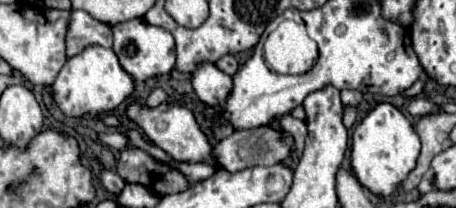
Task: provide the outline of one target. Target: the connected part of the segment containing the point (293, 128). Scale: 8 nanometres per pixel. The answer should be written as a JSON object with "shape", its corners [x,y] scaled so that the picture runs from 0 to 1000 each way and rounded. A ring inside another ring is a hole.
{"shape":[[[625,548],[625,558],[616,567],[616,606],[651,673],[651,712],[656,712],[656,721],[651,721],[651,750],[660,750],[660,721],[664,721],[664,692],[669,692],[669,644],[673,644],[669,587],[643,567],[638,548]]]}

